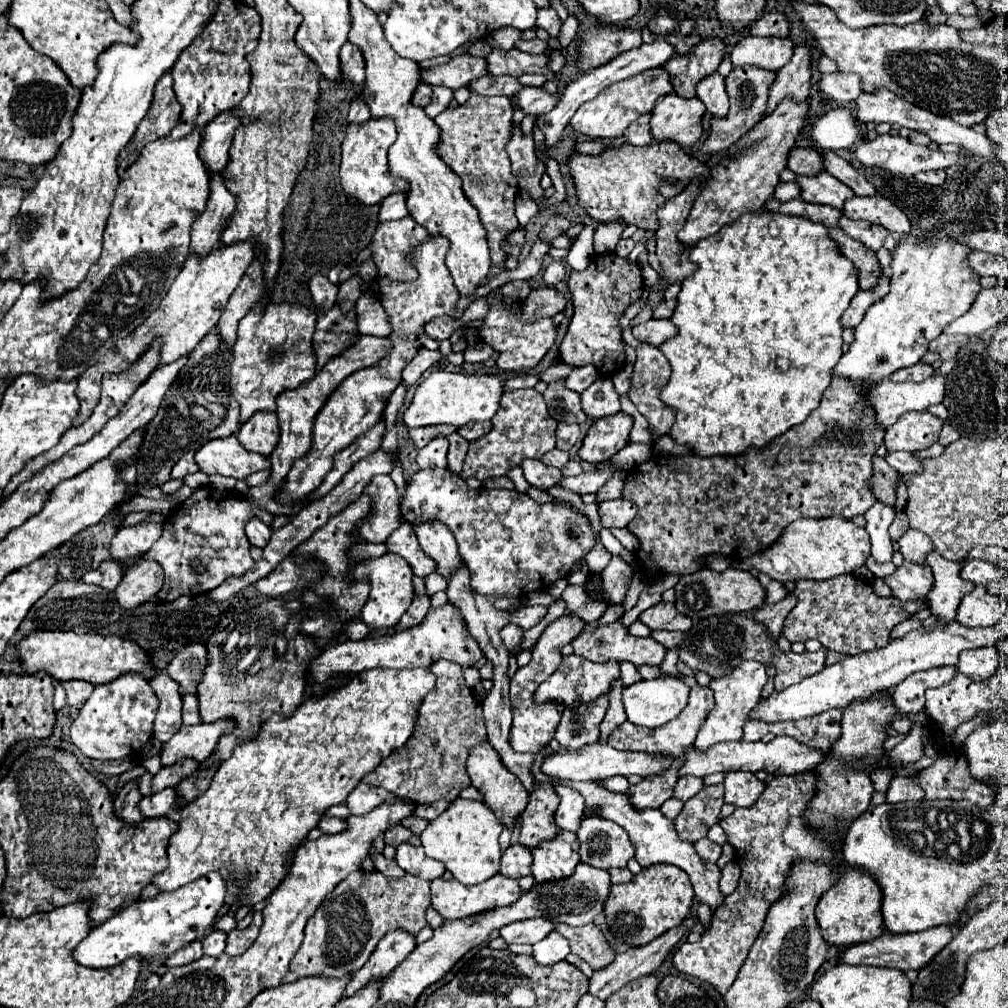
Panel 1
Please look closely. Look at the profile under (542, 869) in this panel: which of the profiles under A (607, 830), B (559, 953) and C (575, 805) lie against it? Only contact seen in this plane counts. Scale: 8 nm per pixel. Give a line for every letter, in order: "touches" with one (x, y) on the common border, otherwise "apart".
A: touches (579, 847)
B: apart
C: touches (567, 831)

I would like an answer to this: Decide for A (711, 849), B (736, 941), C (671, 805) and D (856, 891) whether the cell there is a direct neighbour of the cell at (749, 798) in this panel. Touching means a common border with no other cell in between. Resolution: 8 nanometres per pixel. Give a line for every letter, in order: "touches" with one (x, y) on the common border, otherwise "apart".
A: apart
B: touches (755, 802)
C: apart
D: apart

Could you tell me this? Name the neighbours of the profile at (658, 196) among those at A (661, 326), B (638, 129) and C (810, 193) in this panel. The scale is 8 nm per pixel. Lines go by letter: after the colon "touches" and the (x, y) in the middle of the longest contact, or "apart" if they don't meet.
A: apart
B: touches (639, 146)
C: apart

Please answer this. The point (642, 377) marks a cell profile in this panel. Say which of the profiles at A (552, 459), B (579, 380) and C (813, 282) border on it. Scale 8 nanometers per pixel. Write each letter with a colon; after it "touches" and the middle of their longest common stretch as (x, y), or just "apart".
A: apart
B: apart
C: touches (665, 385)

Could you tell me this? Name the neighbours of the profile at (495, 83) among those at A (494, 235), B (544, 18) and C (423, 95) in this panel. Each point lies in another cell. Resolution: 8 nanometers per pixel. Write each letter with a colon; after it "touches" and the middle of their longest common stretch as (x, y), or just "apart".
A: touches (490, 95)
B: apart
C: apart

